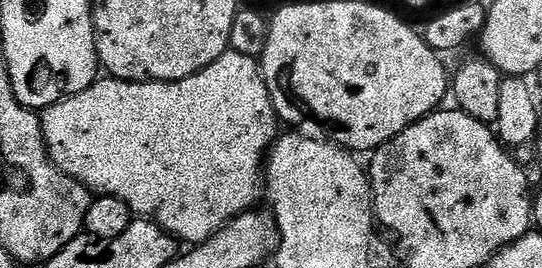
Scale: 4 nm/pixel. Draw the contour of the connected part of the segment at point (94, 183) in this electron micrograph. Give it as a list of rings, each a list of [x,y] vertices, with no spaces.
[[[228,50],[216,62],[212,62],[204,70],[192,74],[183,80],[163,80],[161,82],[135,82],[132,80],[115,80],[99,78],[83,92],[75,96],[67,96],[58,100],[41,113],[42,133],[46,139],[46,150],[51,160],[62,172],[76,178],[97,195],[114,196],[129,204],[135,215],[142,218],[153,218],[166,232],[171,233],[179,241],[198,245],[214,235],[234,217],[249,212],[255,207],[254,199],[260,196],[260,177],[264,172],[264,161],[280,135],[280,121],[274,112],[272,98],[268,94],[268,86],[262,77],[262,65],[253,56],[245,56],[239,52]]]

